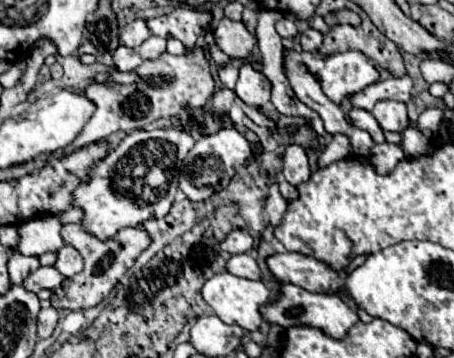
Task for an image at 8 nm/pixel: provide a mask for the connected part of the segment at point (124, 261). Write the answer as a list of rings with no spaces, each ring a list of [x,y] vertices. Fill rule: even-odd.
[[[65,224],[61,230],[61,238],[71,244],[81,256],[83,256],[83,270],[71,278],[65,278],[61,288],[51,294],[51,304],[61,310],[83,310],[93,308],[99,302],[103,302],[109,292],[115,288],[115,284],[121,280],[121,276],[133,266],[137,256],[149,246],[149,234],[143,230],[143,226],[129,226],[125,230],[119,230],[113,238],[99,240],[97,236],[83,230],[79,224]]]

